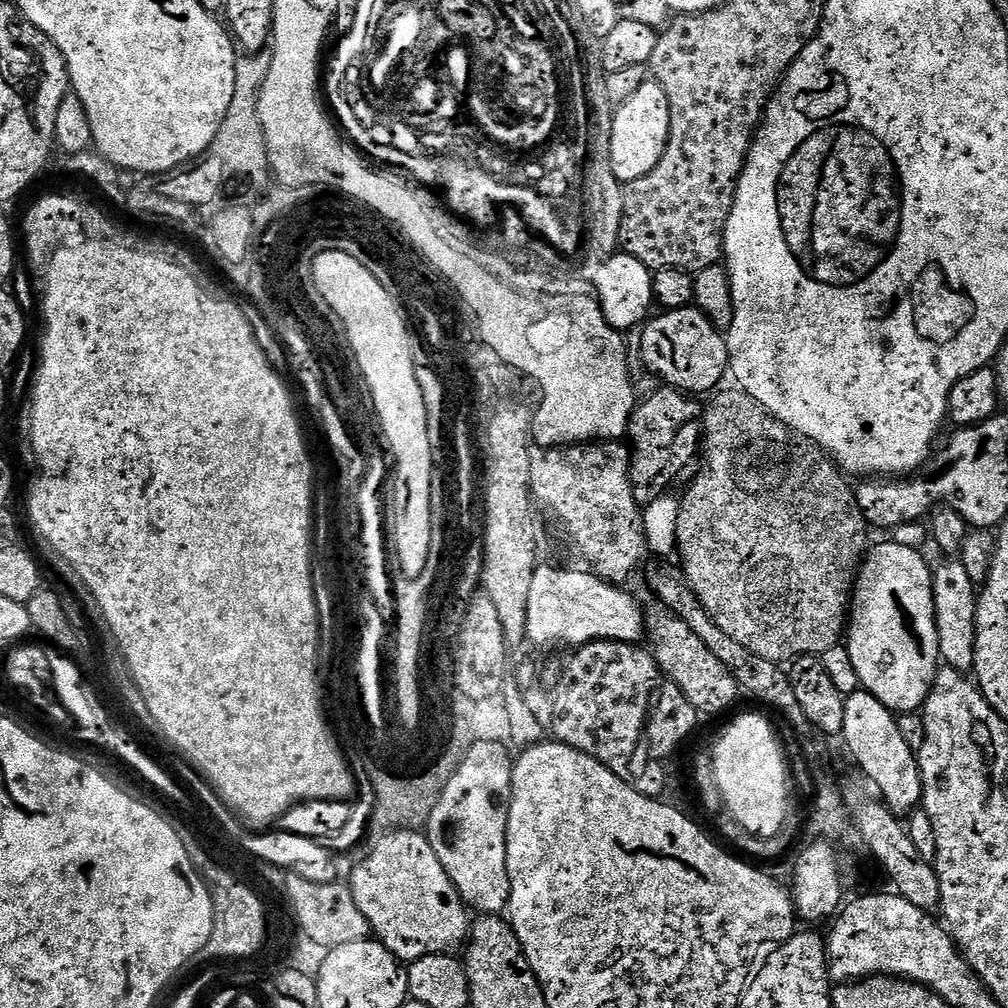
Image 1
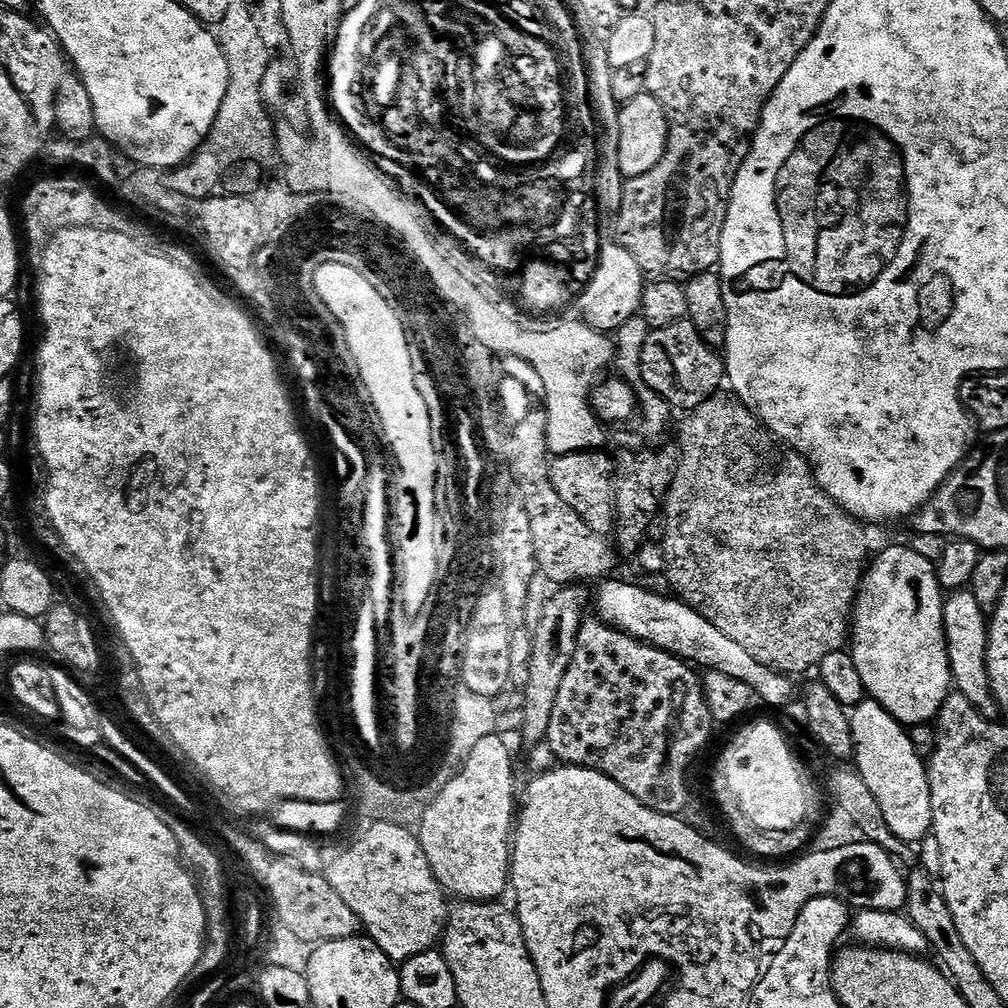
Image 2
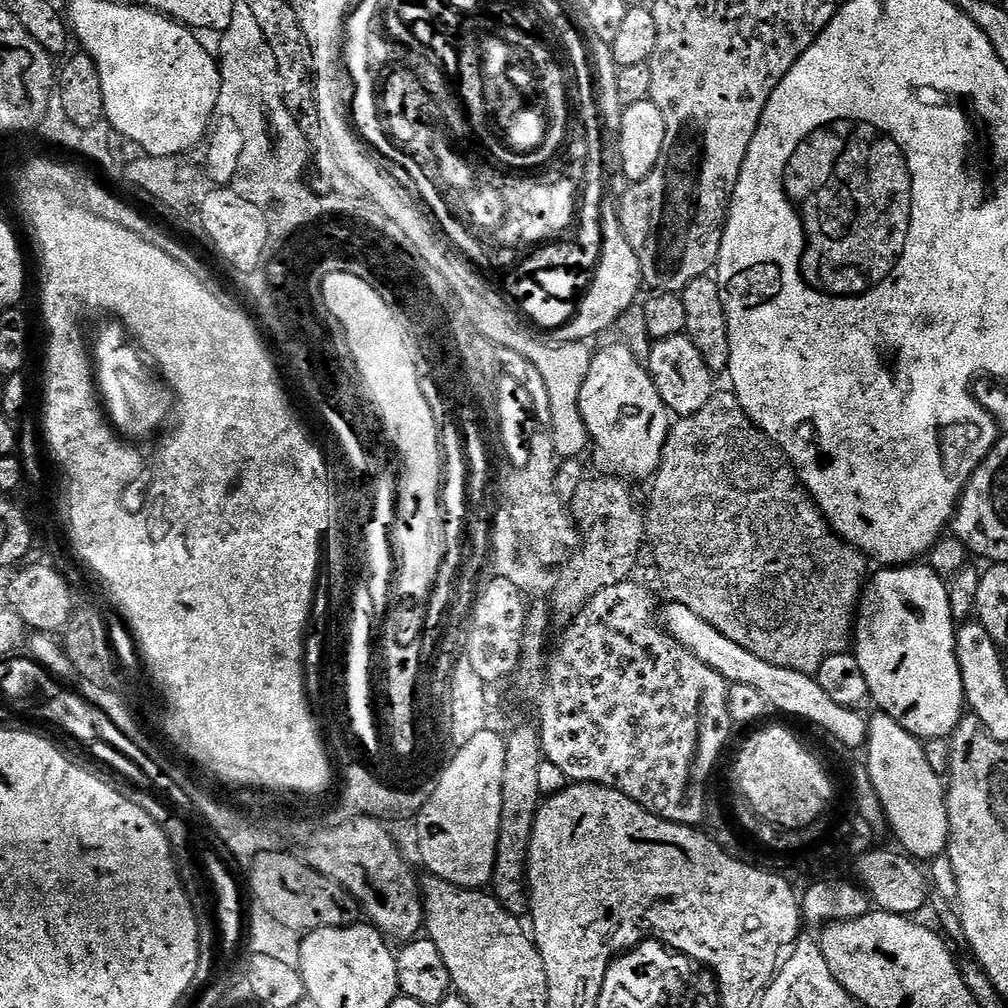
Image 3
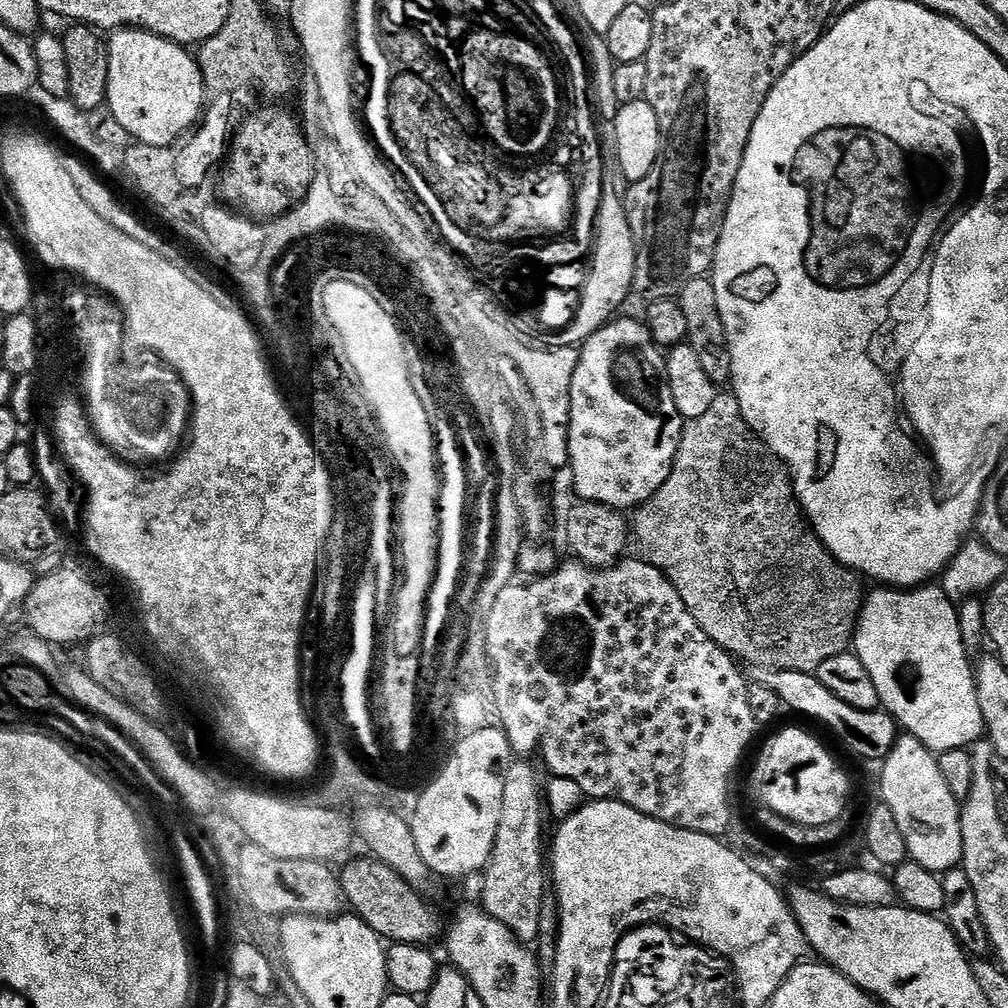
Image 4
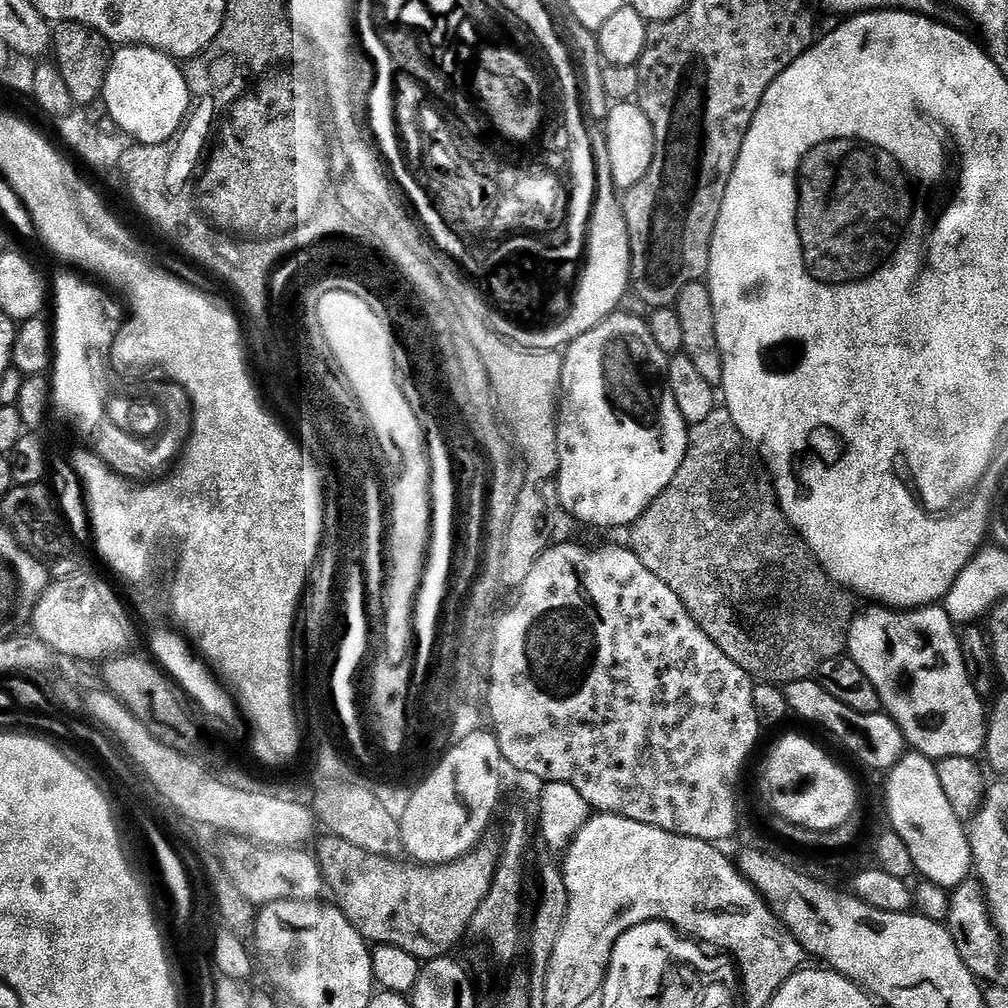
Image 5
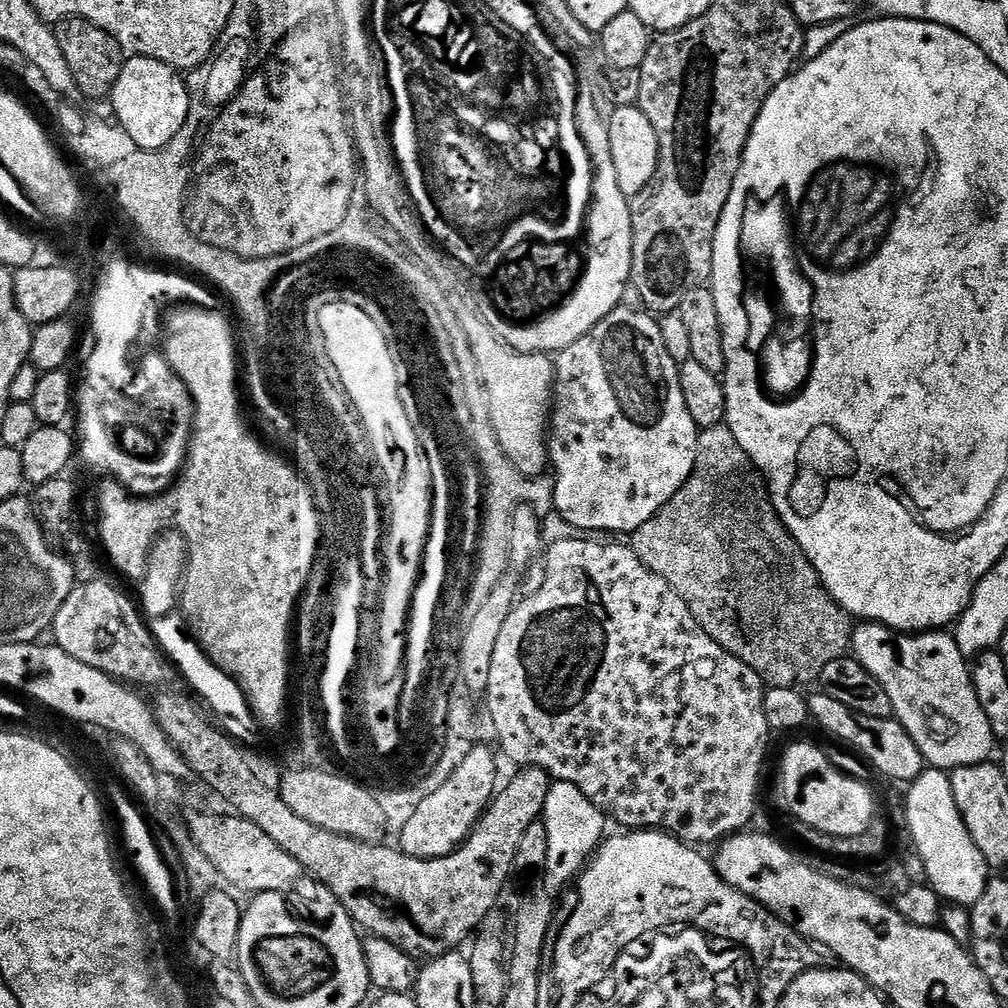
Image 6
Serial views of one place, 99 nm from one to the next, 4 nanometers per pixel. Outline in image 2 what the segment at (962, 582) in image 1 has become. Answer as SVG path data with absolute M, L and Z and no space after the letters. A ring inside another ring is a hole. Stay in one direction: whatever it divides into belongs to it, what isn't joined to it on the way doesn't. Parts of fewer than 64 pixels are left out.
M971 590L951 593L944 601L944 637L948 647L948 661L952 667L955 691L962 693L982 715L995 717L998 705L988 681L988 625L989 617L978 606Z

